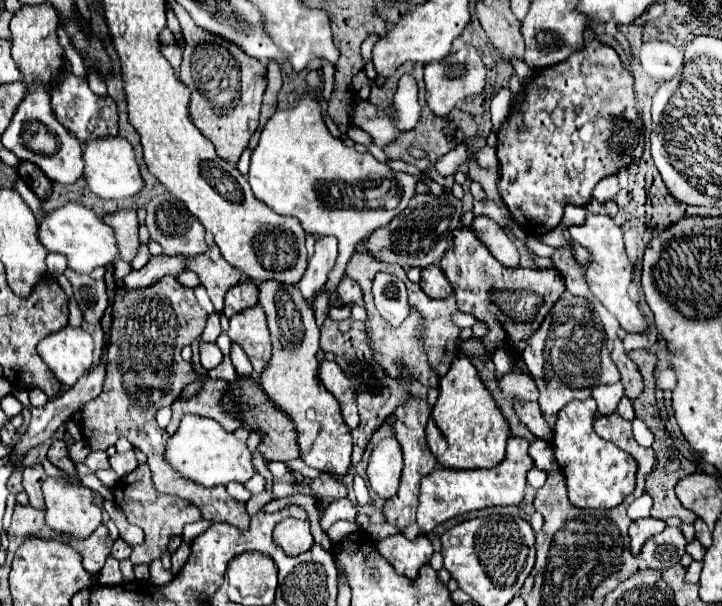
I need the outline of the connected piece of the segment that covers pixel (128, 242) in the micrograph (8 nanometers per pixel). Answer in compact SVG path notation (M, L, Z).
M116 211L112 215L106 215L104 221L116 231L116 241L120 243L120 259L130 263L140 247L138 239L138 217L136 211Z

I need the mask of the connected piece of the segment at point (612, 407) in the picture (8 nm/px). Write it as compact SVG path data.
M612 383L612 385L600 385L594 389L592 397L596 399L598 403L598 411L600 415L612 415L616 409L618 409L618 403L620 399L624 397L624 389L622 389L622 383Z

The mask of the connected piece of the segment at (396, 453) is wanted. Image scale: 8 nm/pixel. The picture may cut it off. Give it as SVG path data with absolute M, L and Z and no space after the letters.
M396 437L382 439L374 447L370 455L370 463L368 463L368 481L370 481L370 487L382 499L388 499L398 491L402 465L404 465L402 447Z

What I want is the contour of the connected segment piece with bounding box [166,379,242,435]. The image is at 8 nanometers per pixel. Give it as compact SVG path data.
M206 379L204 389L196 397L192 397L188 401L178 399L178 401L172 403L172 421L166 427L166 431L170 435L174 435L176 429L178 429L178 423L184 415L200 415L200 417L216 419L224 427L228 427L228 431L240 429L242 427L240 419L222 405L222 397L226 393L230 393L230 383L228 381L224 381L224 379L218 379L218 381Z

